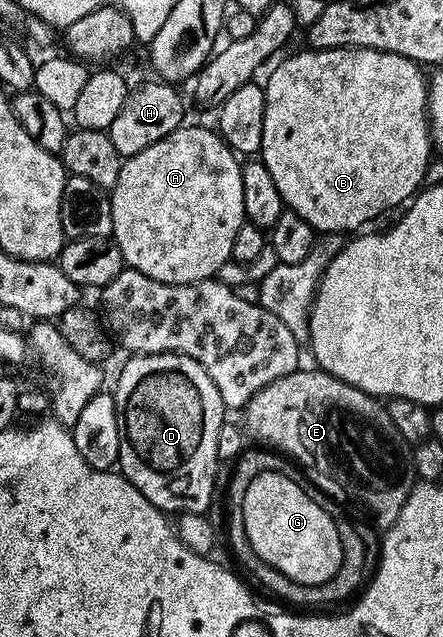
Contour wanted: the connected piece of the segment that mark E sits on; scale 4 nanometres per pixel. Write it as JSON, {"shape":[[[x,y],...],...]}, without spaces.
{"shape":[[[301,367],[262,387],[262,391],[249,399],[242,410],[243,428],[251,436],[253,433],[258,440],[265,441],[268,444],[265,446],[297,462],[300,460],[305,471],[313,473],[320,480],[317,481],[319,488],[330,491],[331,496],[341,503],[347,505],[348,501],[349,510],[357,509],[364,513],[363,520],[369,526],[386,531],[398,519],[406,499],[412,494],[413,485],[418,481],[416,470],[412,467],[409,446],[391,423],[385,406],[377,398],[363,393],[361,389],[355,389],[330,373],[312,369]]]}

